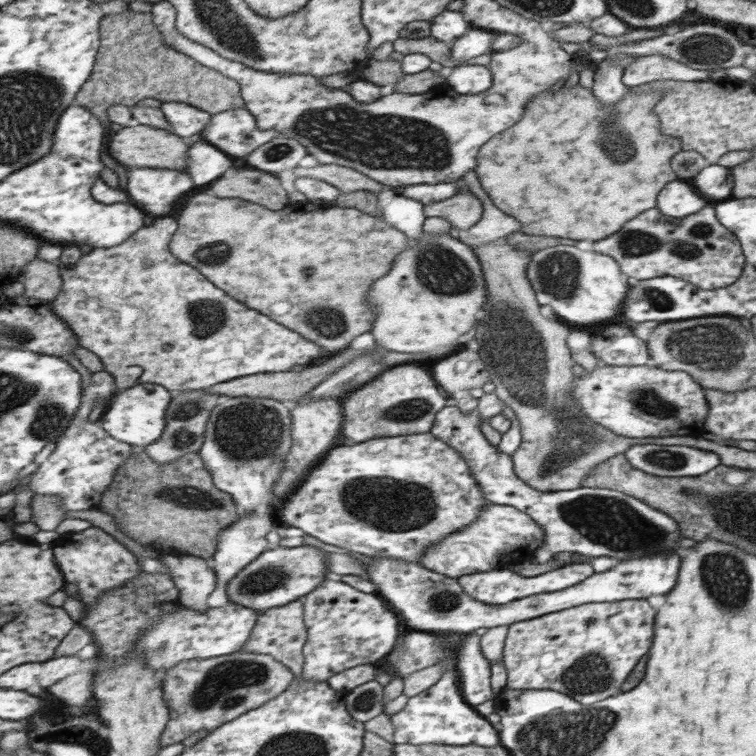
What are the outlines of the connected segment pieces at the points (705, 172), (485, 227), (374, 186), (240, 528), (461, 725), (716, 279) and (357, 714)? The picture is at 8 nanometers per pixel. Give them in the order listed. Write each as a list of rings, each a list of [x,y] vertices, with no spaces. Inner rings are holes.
[[[717,164],[708,165],[703,167],[695,178],[690,179],[693,188],[697,188],[697,192],[701,192],[701,196],[705,196],[709,200],[723,200],[727,196],[731,196],[731,170],[723,168]]]
[[[473,171],[463,174],[462,179],[466,185],[467,192],[470,192],[480,200],[481,216],[479,220],[469,227],[464,233],[461,233],[459,240],[468,247],[481,246],[487,244],[495,238],[506,237],[507,233],[519,231],[517,222],[511,216],[505,216],[499,212],[487,195],[481,190],[480,184]]]
[[[319,164],[314,167],[294,167],[293,173],[297,177],[313,177],[329,184],[342,193],[366,190],[378,195],[383,192],[384,184],[373,180],[352,168],[345,168],[337,164]]]
[[[267,516],[245,517],[237,520],[229,529],[224,529],[217,542],[216,555],[210,566],[217,588],[236,576],[247,564],[261,554],[267,544],[265,535],[274,527],[274,519]]]
[[[432,632],[433,636],[438,637],[445,649],[441,651],[443,659],[435,661],[435,666],[445,666],[443,673],[435,684],[429,686],[424,691],[409,697],[400,710],[389,716],[389,721],[393,725],[394,744],[447,744],[447,746],[475,746],[493,747],[499,744],[497,732],[489,726],[487,720],[483,720],[477,712],[473,712],[461,698],[459,694],[459,675],[455,670],[457,648],[466,634],[461,632]]]
[[[657,207],[640,212],[623,225],[623,232],[615,232],[603,240],[592,242],[593,252],[613,257],[623,275],[633,282],[657,276],[675,276],[697,288],[723,288],[737,280],[743,254],[737,237],[716,218],[713,208],[701,208],[697,214],[671,218]]]
[[[370,680],[346,692],[344,703],[353,719],[363,723],[383,712],[383,688],[377,681]]]

